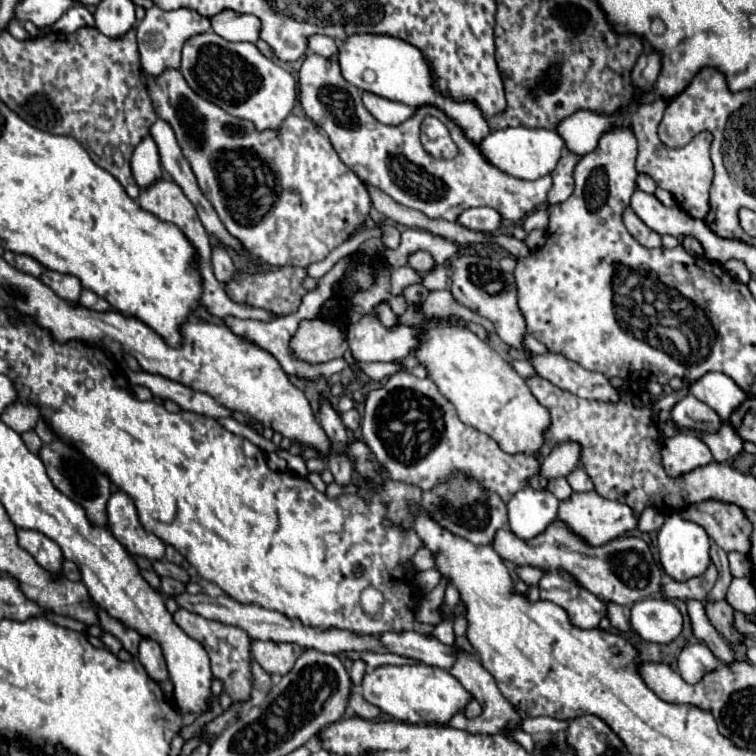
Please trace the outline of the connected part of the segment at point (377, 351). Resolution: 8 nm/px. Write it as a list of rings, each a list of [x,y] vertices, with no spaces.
[[[369,313],[357,321],[357,327],[349,327],[349,349],[359,363],[399,361],[417,347],[417,329],[419,323],[389,331],[373,313]]]

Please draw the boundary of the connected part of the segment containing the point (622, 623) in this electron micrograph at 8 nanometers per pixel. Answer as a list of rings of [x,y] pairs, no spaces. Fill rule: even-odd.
[[[607,603],[607,619],[621,633],[626,634],[630,631],[629,607],[623,607],[617,603]]]

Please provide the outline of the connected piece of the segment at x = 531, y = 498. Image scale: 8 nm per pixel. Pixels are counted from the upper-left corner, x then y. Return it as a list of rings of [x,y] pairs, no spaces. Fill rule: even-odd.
[[[521,489],[507,503],[509,527],[519,539],[533,539],[557,517],[559,499],[547,489]]]

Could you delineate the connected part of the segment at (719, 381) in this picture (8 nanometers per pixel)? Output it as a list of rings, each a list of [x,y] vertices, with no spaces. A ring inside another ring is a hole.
[[[707,373],[689,385],[689,393],[699,401],[717,411],[717,415],[727,423],[729,415],[745,401],[745,393],[735,385],[735,381],[723,373]]]

